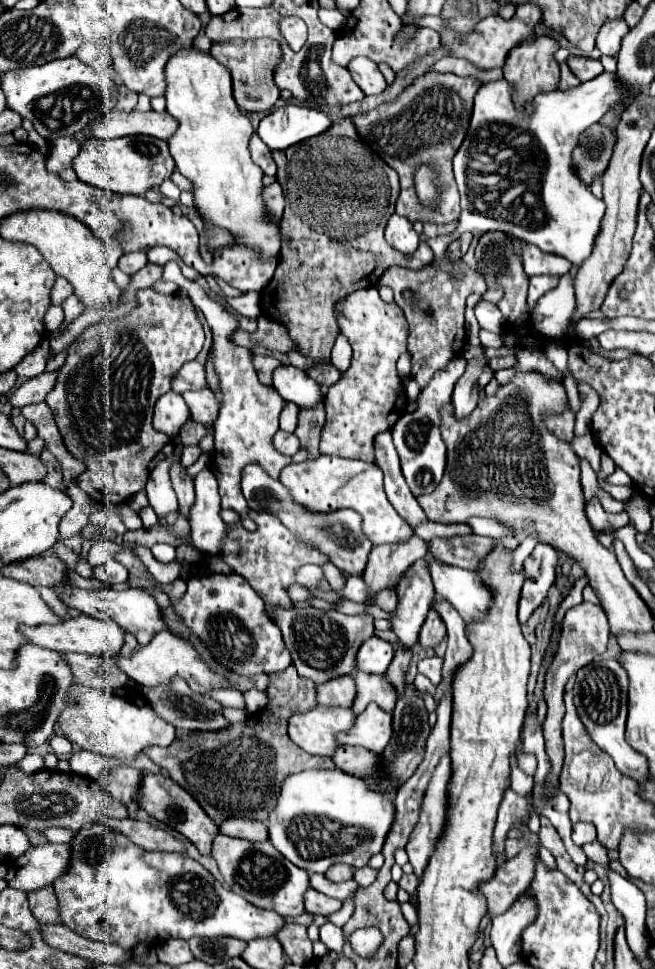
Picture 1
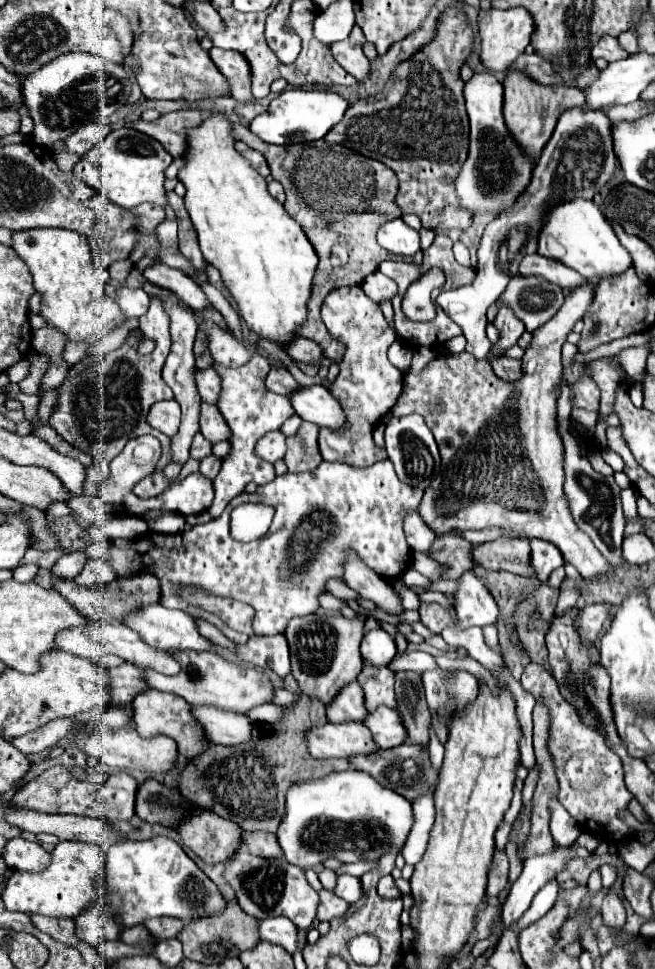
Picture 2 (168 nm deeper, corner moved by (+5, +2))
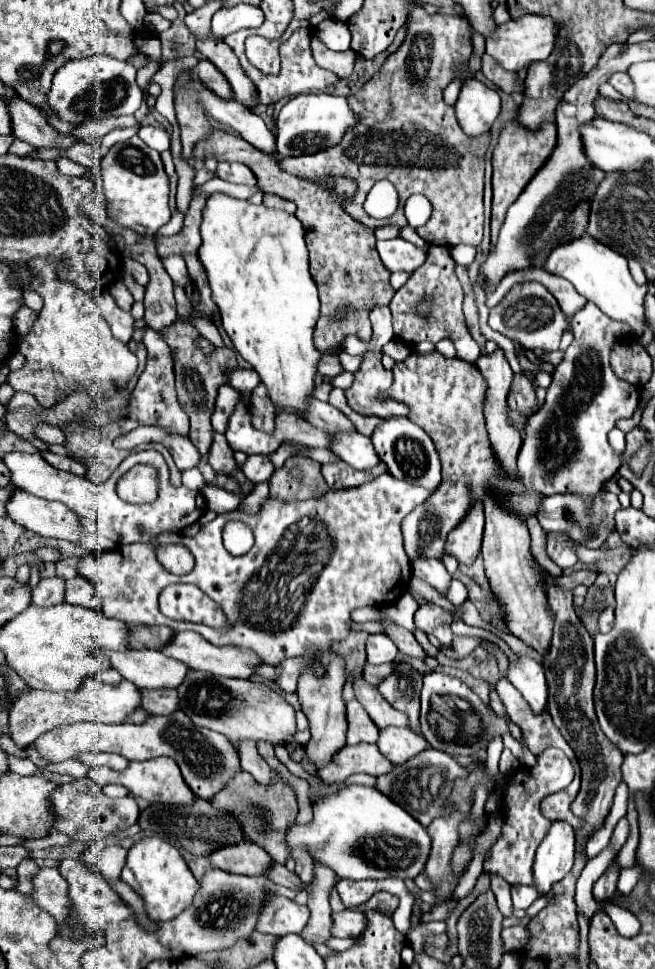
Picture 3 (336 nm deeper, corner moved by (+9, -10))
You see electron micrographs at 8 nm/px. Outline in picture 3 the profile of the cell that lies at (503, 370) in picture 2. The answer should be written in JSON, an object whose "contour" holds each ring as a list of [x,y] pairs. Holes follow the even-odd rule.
{"contour":[[[514,375],[514,381],[512,381],[510,393],[508,393],[508,407],[516,409],[520,413],[526,413],[526,415],[532,415],[538,409],[534,385],[528,377]]]}

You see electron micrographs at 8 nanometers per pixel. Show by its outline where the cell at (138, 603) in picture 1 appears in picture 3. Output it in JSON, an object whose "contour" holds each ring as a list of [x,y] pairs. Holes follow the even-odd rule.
{"contour":[[[184,631],[184,633],[176,633],[166,647],[160,649],[162,653],[166,653],[166,657],[178,659],[182,661],[186,667],[190,669],[202,669],[206,673],[214,673],[218,677],[238,677],[238,679],[250,679],[254,675],[254,667],[258,663],[262,663],[254,653],[250,653],[248,649],[238,649],[238,647],[216,647],[210,645],[202,635],[194,633],[194,631]]]}

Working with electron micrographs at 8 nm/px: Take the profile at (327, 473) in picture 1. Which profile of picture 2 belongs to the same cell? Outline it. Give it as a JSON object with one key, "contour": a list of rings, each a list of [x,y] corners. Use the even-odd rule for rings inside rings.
{"contour":[[[378,461],[368,469],[354,469],[344,463],[326,463],[314,471],[308,473],[284,473],[276,477],[274,481],[260,485],[254,493],[240,493],[234,497],[226,511],[218,517],[212,519],[204,525],[196,525],[190,531],[182,531],[176,535],[164,535],[164,533],[154,533],[148,531],[146,535],[134,539],[134,543],[128,549],[120,549],[116,545],[110,545],[106,549],[104,559],[112,565],[116,577],[126,577],[128,573],[148,573],[158,577],[160,581],[160,603],[166,609],[180,609],[190,613],[192,617],[200,617],[220,629],[230,641],[234,643],[246,643],[246,637],[242,633],[234,633],[218,621],[214,615],[200,615],[200,609],[194,609],[190,605],[182,605],[174,597],[174,589],[178,585],[202,585],[202,589],[210,589],[210,593],[218,593],[222,597],[232,597],[238,601],[246,601],[248,605],[254,607],[254,635],[278,635],[284,633],[292,617],[304,617],[312,615],[320,609],[318,597],[326,593],[326,583],[328,579],[340,579],[344,581],[344,563],[346,563],[346,553],[354,551],[376,575],[384,579],[396,579],[396,575],[402,575],[408,565],[412,551],[406,543],[406,535],[402,529],[404,515],[408,511],[416,511],[422,499],[422,489],[406,485],[398,479],[392,461]],[[242,503],[264,503],[276,509],[274,521],[264,537],[260,537],[254,543],[238,543],[230,537],[230,511]],[[324,515],[332,529],[324,529]],[[300,555],[308,557],[306,563],[300,563]]]}

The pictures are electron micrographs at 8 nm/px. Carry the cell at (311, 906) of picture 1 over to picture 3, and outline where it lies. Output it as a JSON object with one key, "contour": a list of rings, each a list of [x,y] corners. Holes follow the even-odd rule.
{"contour":[[[340,911],[334,913],[334,925],[332,925],[332,937],[358,937],[362,929],[366,927],[366,917],[360,911]]]}

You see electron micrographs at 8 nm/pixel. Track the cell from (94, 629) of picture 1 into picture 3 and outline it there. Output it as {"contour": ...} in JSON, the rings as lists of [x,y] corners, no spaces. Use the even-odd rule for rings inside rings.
{"contour":[[[128,649],[116,653],[112,667],[140,689],[178,687],[188,671],[188,667],[180,661],[150,649]]]}

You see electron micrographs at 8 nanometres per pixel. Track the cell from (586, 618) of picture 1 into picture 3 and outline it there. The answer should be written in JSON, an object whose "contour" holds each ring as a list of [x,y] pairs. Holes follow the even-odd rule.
{"contour":[[[608,607],[598,617],[598,631],[600,633],[608,633],[612,629],[612,625],[614,625],[614,609]]]}

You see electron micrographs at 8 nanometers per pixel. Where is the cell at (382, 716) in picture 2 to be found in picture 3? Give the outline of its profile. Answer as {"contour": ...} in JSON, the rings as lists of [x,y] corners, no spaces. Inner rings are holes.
{"contour":[[[408,727],[380,729],[380,737],[378,737],[376,745],[378,745],[380,753],[394,765],[408,761],[410,757],[418,755],[420,751],[424,751],[428,747],[426,739]]]}

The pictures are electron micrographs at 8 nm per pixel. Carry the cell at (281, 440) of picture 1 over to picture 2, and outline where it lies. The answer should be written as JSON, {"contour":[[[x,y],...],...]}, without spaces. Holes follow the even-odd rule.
{"contour":[[[282,431],[266,433],[256,443],[256,455],[268,463],[276,463],[278,459],[284,459],[284,453],[286,453],[286,437]]]}

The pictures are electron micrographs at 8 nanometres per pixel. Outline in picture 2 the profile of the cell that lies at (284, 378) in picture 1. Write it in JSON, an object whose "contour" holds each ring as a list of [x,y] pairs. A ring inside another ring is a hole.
{"contour":[[[310,385],[296,395],[290,395],[294,411],[318,427],[342,429],[346,425],[346,413],[340,403],[324,385]]]}

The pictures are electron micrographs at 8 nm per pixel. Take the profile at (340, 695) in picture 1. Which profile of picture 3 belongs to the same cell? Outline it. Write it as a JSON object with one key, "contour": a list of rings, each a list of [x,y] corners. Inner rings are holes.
{"contour":[[[356,699],[348,703],[348,731],[346,731],[346,741],[350,745],[356,745],[360,741],[366,743],[376,743],[378,739],[378,727],[370,717],[366,717],[366,711],[362,705],[358,705]]]}

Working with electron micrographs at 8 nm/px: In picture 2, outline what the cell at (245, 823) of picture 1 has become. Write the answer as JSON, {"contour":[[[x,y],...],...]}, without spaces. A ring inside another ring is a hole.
{"contour":[[[244,833],[242,843],[250,853],[264,857],[264,859],[276,859],[282,857],[282,847],[278,847],[278,839],[272,833]]]}

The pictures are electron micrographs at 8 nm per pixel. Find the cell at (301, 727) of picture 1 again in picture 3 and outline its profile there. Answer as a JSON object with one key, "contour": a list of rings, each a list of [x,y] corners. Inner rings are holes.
{"contour":[[[346,745],[334,753],[330,763],[318,769],[318,777],[326,783],[344,781],[352,773],[368,773],[368,775],[384,775],[392,771],[392,763],[378,751],[376,745]]]}

